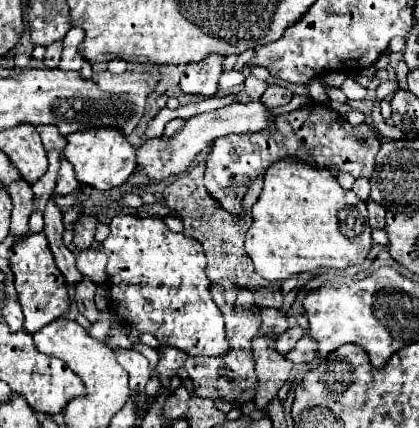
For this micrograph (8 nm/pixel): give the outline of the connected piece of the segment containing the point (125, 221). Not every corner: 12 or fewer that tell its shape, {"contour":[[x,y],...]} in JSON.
{"contour":[[116,214],[120,322],[190,356],[228,350],[206,256],[158,216]]}

